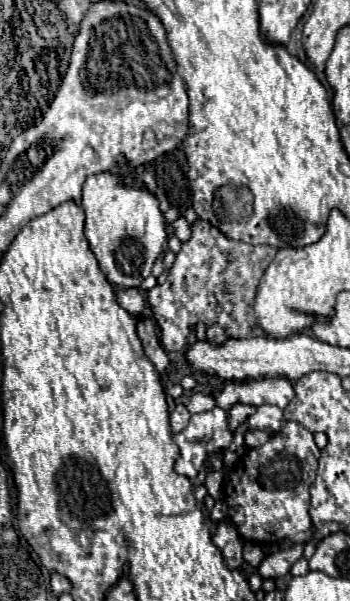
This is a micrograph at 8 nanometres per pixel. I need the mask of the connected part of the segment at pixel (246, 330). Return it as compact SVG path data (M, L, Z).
M196 220L192 226L192 238L182 244L176 254L176 262L164 284L154 286L148 292L154 318L162 328L162 344L166 350L184 350L190 326L196 322L214 322L226 330L228 338L248 338L254 324L254 298L256 288L266 272L266 266L274 260L274 246L252 246L240 240L224 236L210 222Z

